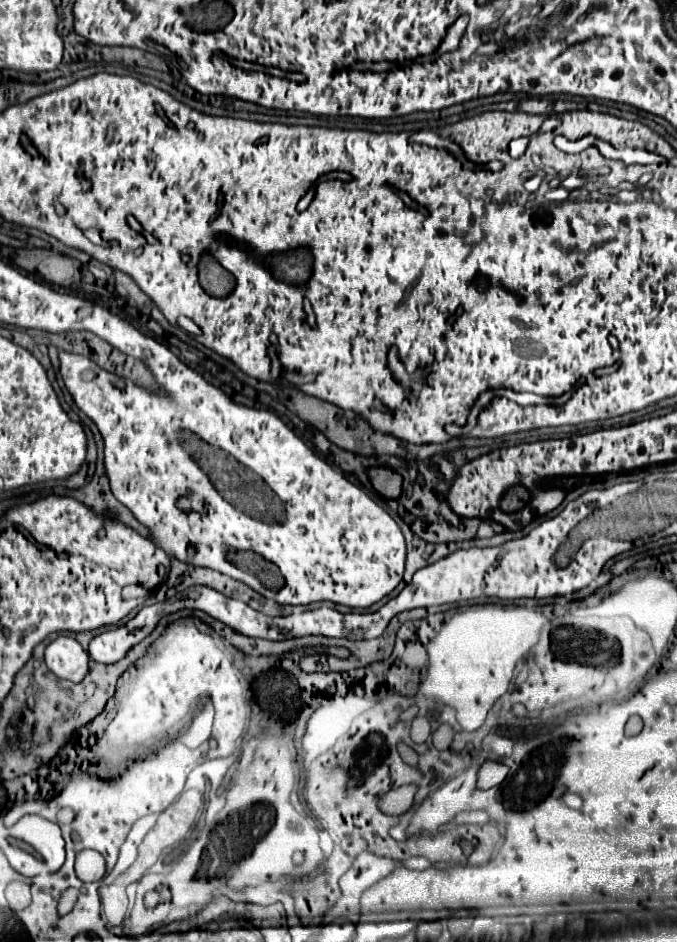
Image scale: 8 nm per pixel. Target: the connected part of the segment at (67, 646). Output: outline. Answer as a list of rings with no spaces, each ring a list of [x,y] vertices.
[[[59,636],[45,650],[47,668],[65,680],[81,682],[89,672],[89,654],[71,636]]]

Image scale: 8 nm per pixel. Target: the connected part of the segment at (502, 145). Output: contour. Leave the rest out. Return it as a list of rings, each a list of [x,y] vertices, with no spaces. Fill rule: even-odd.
[[[497,110],[497,112],[485,112],[485,114],[479,114],[451,125],[445,125],[442,127],[440,134],[453,138],[455,142],[459,142],[459,146],[463,148],[463,152],[473,162],[481,162],[481,164],[491,162],[491,160],[503,162],[508,175],[510,175],[510,179],[514,179],[519,174],[528,170],[526,166],[534,166],[532,154],[535,154],[535,151],[542,151],[541,146],[544,146],[544,149],[546,147],[547,149],[556,149],[553,144],[553,134],[537,135],[544,120],[545,116],[533,116],[533,114],[525,114],[525,112],[501,112],[501,110]],[[531,135],[534,136],[525,153],[518,159],[512,159],[507,151],[509,142],[515,140],[515,138],[521,138],[521,136]]]

